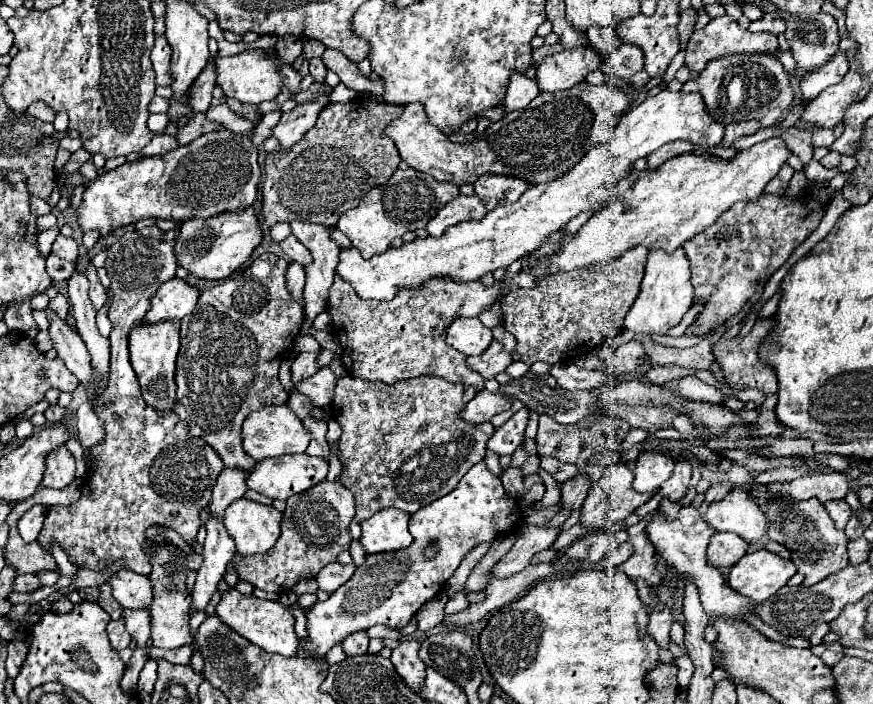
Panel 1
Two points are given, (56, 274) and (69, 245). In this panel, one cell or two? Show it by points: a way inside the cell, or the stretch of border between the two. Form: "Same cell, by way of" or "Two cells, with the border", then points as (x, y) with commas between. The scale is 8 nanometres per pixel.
Two cells, with the border (51, 254), (56, 255), (57, 257), (64, 259), (65, 261), (74, 263), (75, 265)

